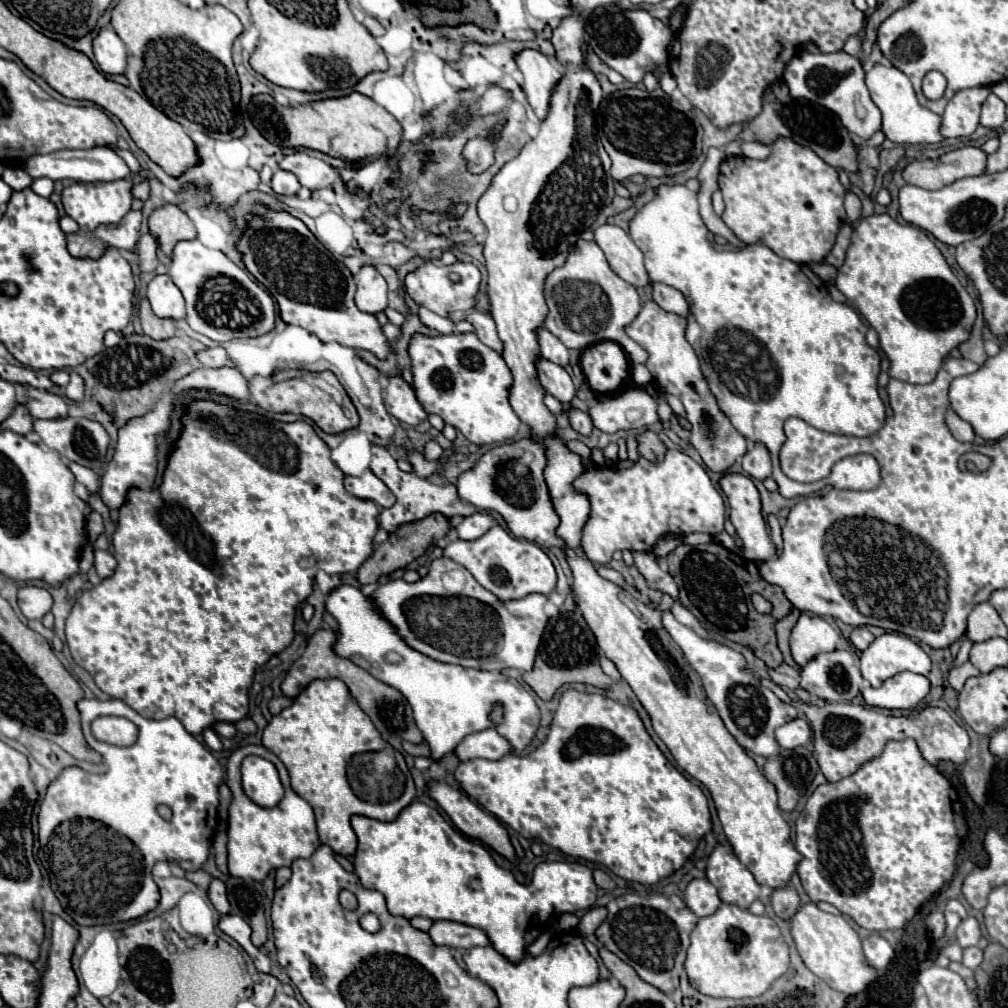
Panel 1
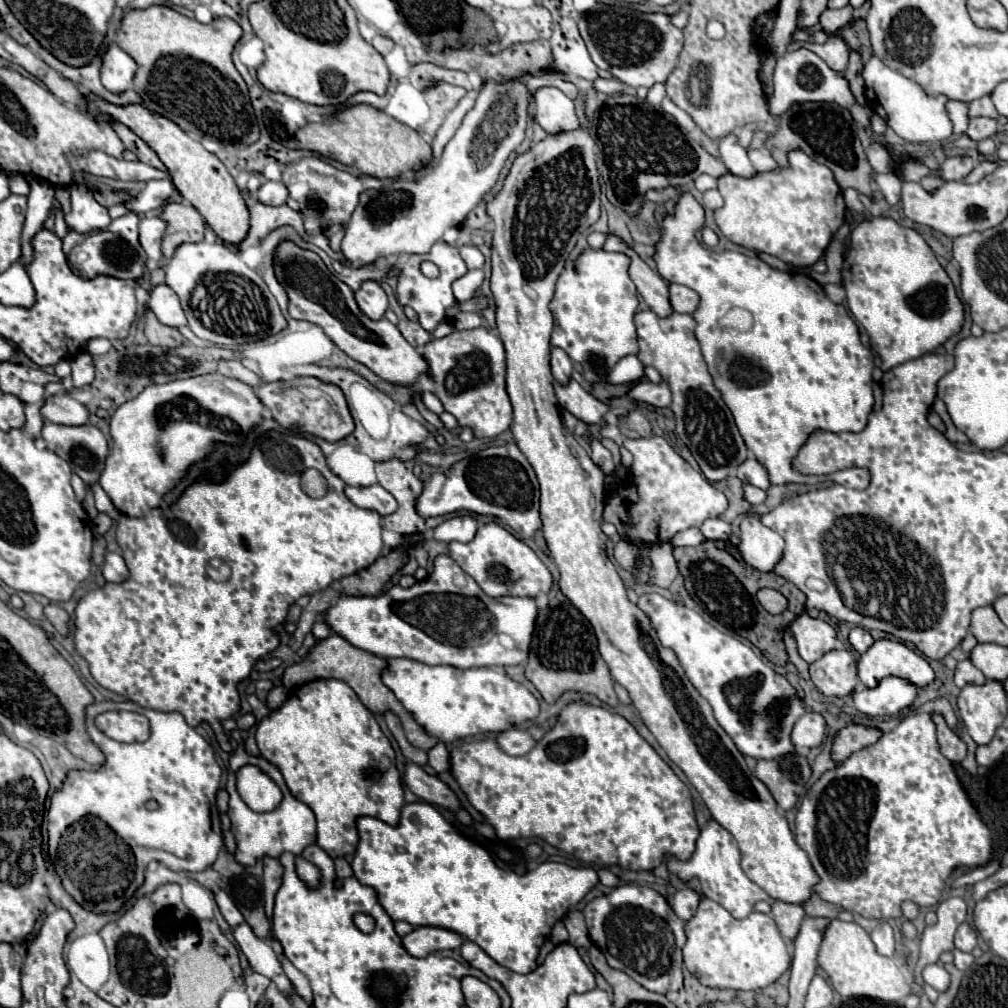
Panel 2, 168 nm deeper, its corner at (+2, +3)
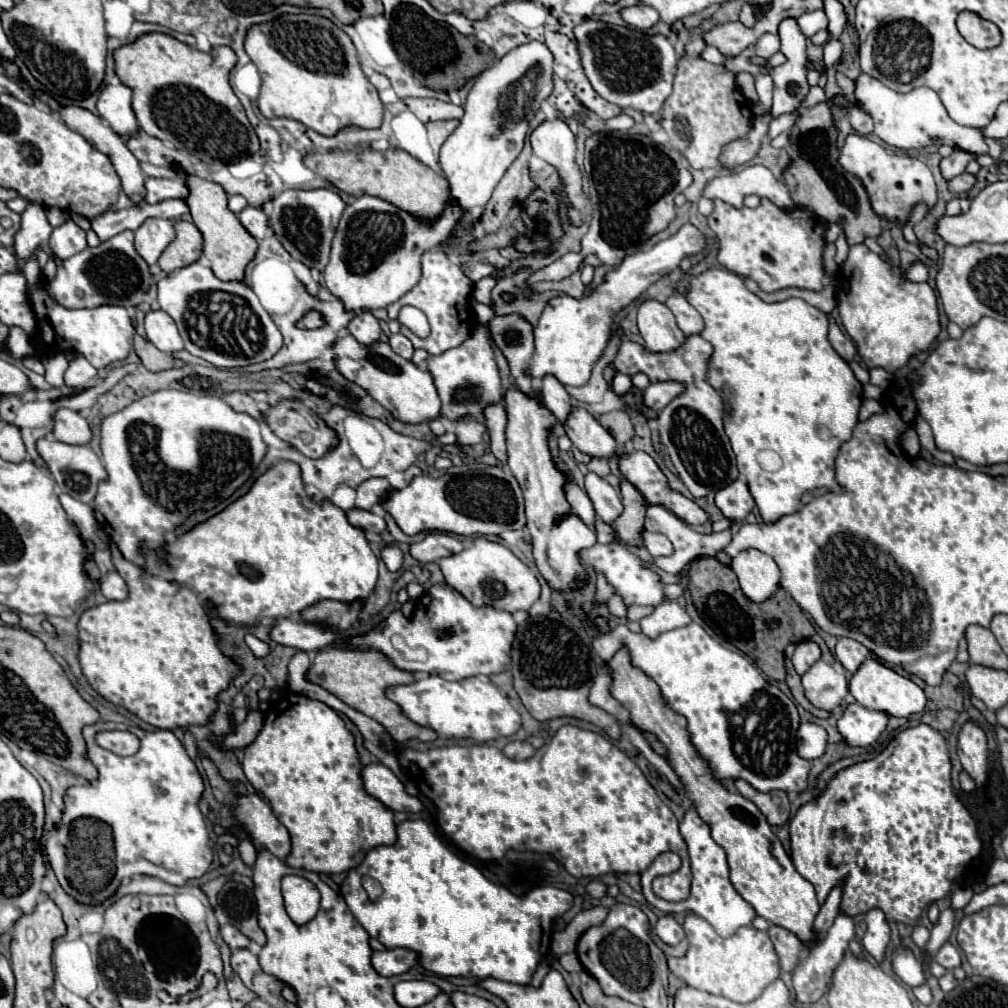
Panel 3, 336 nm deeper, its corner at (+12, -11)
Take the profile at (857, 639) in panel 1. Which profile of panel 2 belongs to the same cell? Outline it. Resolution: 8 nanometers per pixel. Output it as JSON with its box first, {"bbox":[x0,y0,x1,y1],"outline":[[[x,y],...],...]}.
{"bbox":[849,628,873,652],"outline":[[[853,628],[851,632],[849,632],[849,642],[851,642],[851,646],[857,650],[857,652],[865,652],[871,644],[873,644],[873,638],[871,638],[871,634],[865,630],[865,628]]]}

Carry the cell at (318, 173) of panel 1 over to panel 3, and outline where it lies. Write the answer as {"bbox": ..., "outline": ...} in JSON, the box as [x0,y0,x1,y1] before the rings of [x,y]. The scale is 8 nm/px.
{"bbox":[271,190,345,272],"outline":[[[285,190],[277,198],[273,198],[273,214],[271,214],[271,228],[283,248],[299,262],[309,266],[311,270],[323,272],[329,262],[331,240],[335,236],[339,218],[345,210],[345,202],[333,190]]]}

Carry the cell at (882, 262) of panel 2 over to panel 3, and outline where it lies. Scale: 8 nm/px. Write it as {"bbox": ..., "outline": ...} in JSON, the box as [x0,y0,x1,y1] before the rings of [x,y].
{"bbox":[837,244,939,372],"outline":[[[855,244],[849,248],[849,258],[843,264],[837,280],[837,306],[841,324],[848,336],[856,344],[858,354],[867,364],[867,368],[885,368],[889,372],[899,370],[907,364],[907,360],[927,350],[939,334],[939,310],[937,310],[937,296],[927,282],[915,284],[903,280],[903,270],[891,268],[885,260],[881,260],[875,252],[871,252],[865,244]]]}

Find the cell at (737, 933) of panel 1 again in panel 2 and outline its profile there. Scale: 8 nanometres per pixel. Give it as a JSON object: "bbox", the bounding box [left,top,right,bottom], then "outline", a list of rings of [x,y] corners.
{"bbox":[683,898,791,990],"outline":[[[703,898],[695,916],[685,924],[685,934],[683,964],[709,988],[761,990],[773,984],[791,964],[791,956],[775,920],[761,912],[751,912],[747,918],[737,920],[721,904]]]}

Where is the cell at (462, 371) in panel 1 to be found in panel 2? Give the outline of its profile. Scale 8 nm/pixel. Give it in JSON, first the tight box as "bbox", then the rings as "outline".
{"bbox":[423,326,513,438],"outline":[[[485,326],[473,328],[473,330],[453,330],[449,336],[445,338],[435,338],[431,342],[427,342],[423,346],[423,354],[427,360],[427,374],[431,378],[431,382],[435,384],[435,396],[441,400],[443,408],[453,414],[459,422],[461,428],[471,428],[475,438],[491,438],[491,436],[499,436],[501,432],[511,428],[513,422],[513,412],[511,412],[511,402],[509,396],[505,392],[505,350],[503,350],[503,342],[499,336],[495,336],[493,332],[489,332]]]}

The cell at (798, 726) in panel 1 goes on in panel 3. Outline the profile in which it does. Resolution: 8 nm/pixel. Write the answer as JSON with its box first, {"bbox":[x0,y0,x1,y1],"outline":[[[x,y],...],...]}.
{"bbox":[797,724,827,760],"outline":[[[801,724],[797,732],[797,750],[801,758],[815,760],[827,748],[827,732],[819,724]]]}

